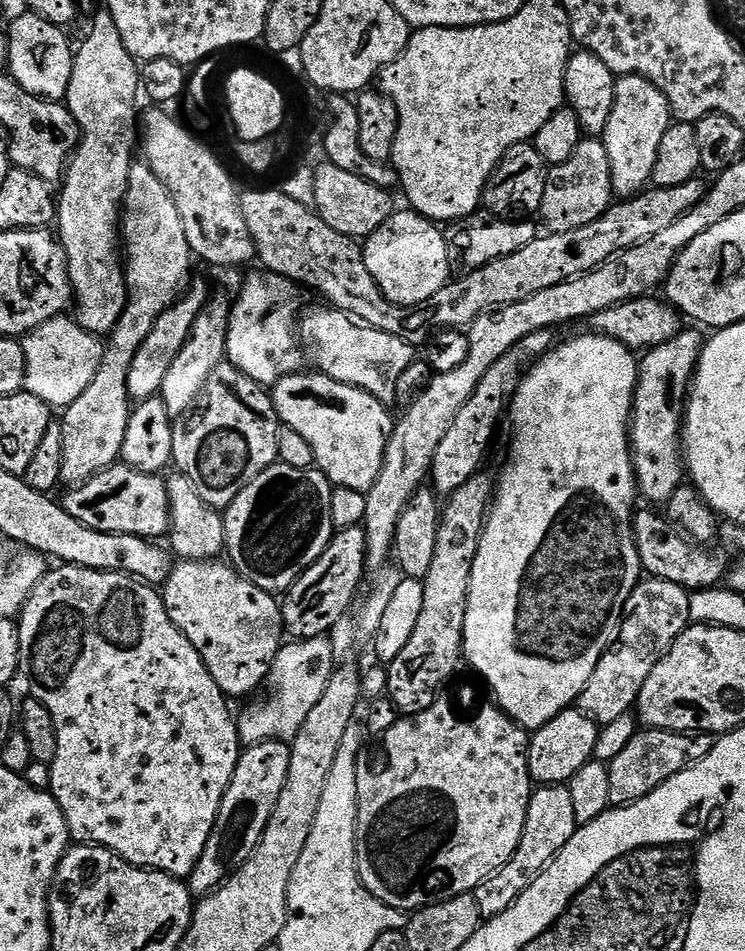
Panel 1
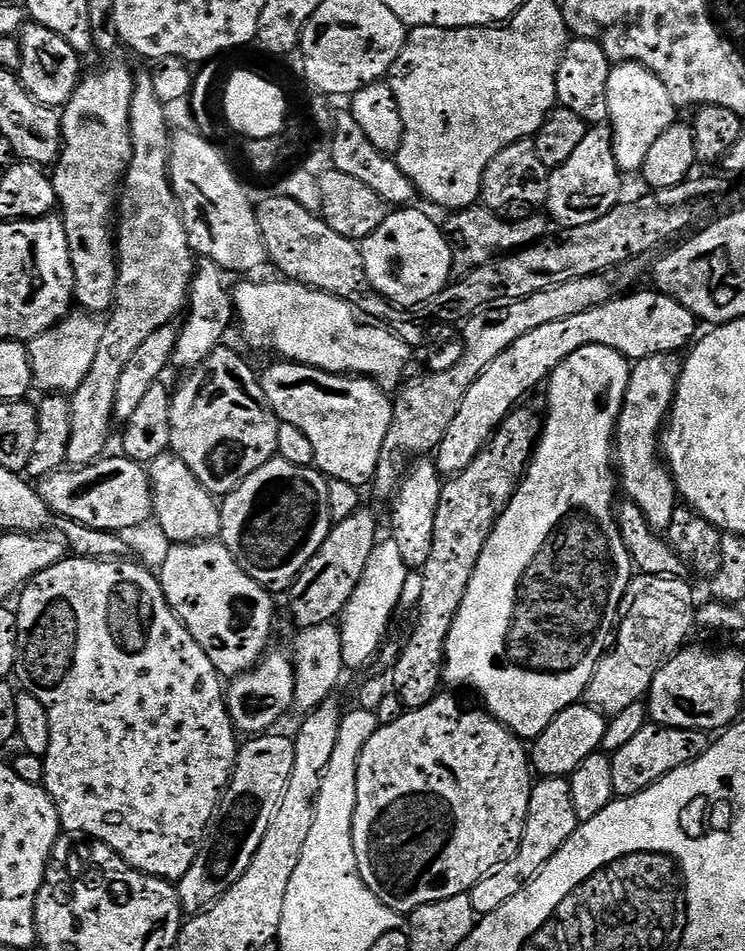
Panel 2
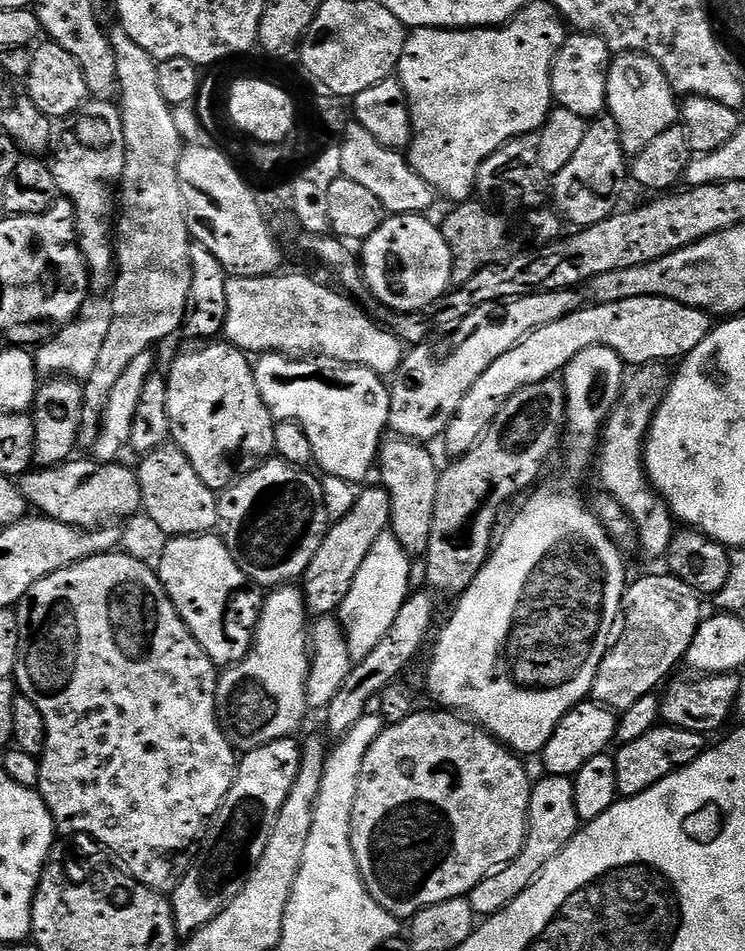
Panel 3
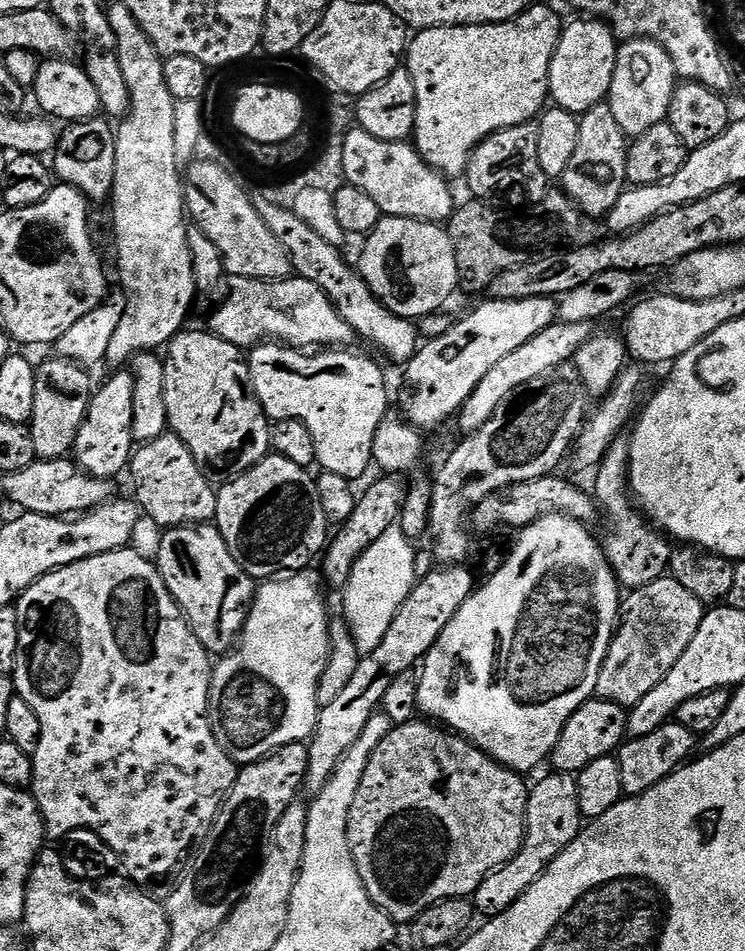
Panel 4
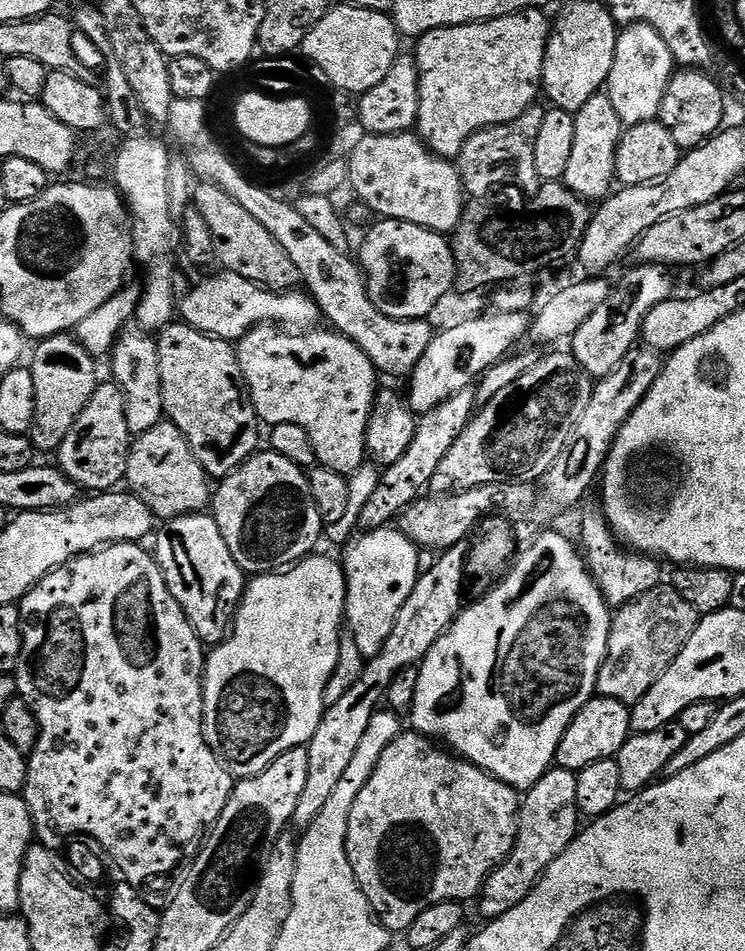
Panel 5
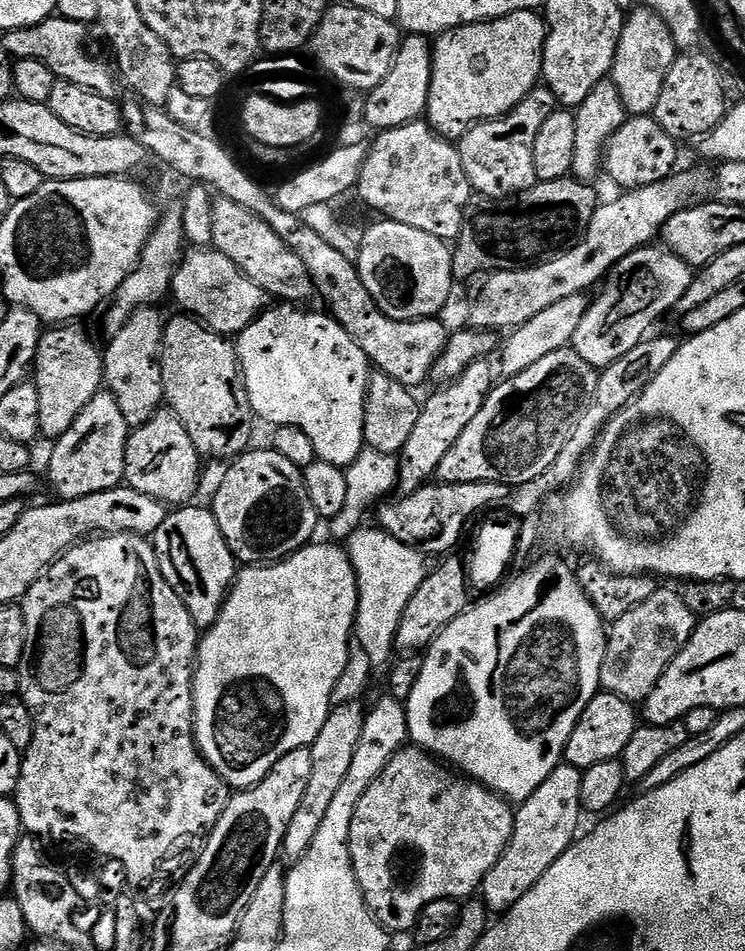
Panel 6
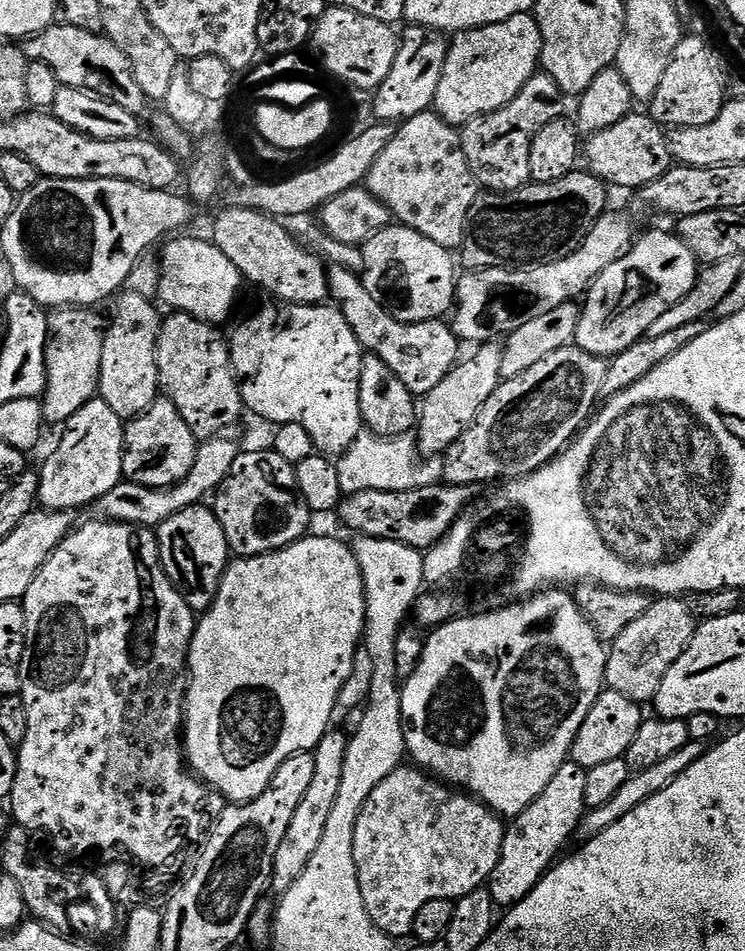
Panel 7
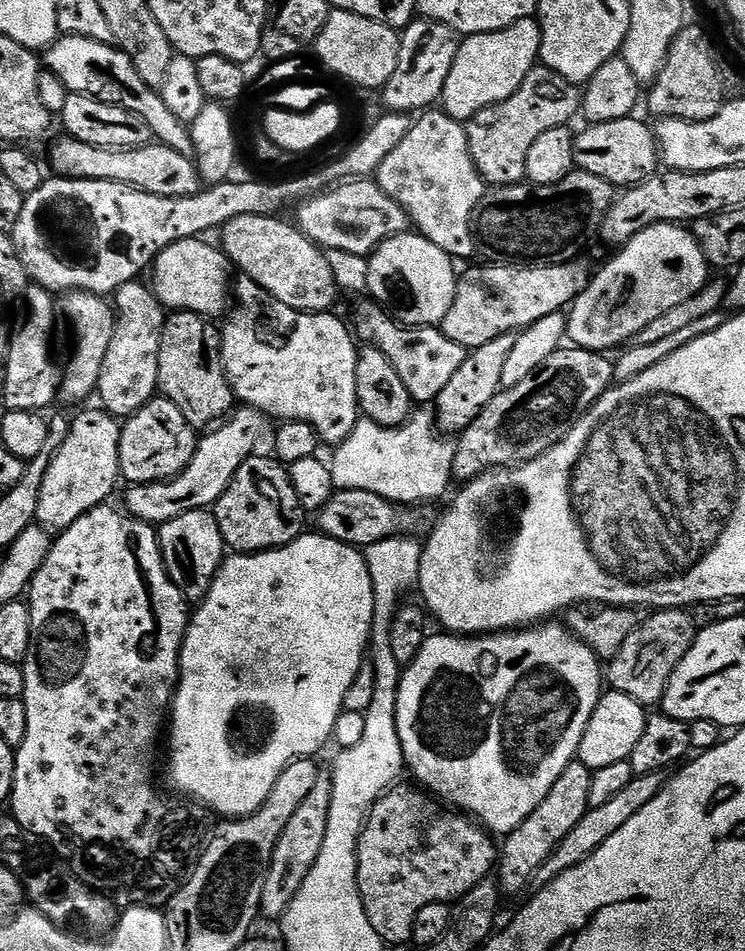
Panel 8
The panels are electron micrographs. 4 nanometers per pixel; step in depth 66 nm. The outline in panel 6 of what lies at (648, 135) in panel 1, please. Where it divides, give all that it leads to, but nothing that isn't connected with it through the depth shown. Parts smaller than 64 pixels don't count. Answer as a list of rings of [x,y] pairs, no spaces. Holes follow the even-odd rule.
[[[633,7],[627,13],[624,29],[618,38],[618,50],[614,54],[614,66],[610,79],[622,94],[624,108],[632,116],[646,116],[655,113],[658,94],[662,94],[662,82],[676,61],[678,49],[668,24],[652,8]]]

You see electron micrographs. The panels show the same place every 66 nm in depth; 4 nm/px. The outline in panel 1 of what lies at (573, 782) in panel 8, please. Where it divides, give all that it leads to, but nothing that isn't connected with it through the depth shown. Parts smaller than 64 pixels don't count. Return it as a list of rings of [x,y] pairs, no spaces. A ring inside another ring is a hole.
[[[546,784],[537,787],[530,798],[530,806],[526,810],[526,826],[522,830],[522,842],[518,842],[518,850],[514,850],[514,858],[506,862],[490,878],[486,878],[477,886],[474,893],[478,902],[481,917],[497,916],[510,906],[526,890],[530,890],[532,883],[548,871],[554,858],[574,838],[578,825],[574,818],[574,806],[570,799],[570,790],[567,784]]]

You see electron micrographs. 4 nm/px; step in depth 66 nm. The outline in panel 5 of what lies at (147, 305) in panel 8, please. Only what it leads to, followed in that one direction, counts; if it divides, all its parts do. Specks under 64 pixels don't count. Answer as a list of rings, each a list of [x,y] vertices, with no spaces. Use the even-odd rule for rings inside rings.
[[[128,330],[121,335],[112,347],[111,379],[122,390],[126,402],[126,426],[133,437],[154,430],[165,419],[164,399],[162,398],[162,366],[158,358],[158,340],[155,335],[143,330]]]

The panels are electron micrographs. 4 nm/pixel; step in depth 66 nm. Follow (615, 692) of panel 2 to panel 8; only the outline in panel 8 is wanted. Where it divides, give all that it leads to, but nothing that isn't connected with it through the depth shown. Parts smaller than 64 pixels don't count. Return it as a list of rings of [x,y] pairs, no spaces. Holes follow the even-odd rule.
[[[668,608],[665,612],[656,612],[648,621],[637,623],[636,629],[622,642],[606,668],[606,680],[611,691],[630,694],[638,703],[651,706],[659,705],[664,698],[664,691],[682,658],[690,650],[696,638],[698,628],[693,624],[687,611],[679,612]]]

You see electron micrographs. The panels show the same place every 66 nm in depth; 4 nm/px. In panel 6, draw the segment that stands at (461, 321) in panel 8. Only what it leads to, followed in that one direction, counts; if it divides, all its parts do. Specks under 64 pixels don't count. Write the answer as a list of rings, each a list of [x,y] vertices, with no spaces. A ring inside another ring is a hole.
[[[700,168],[693,172],[680,170],[667,176],[662,182],[625,191],[609,204],[601,203],[582,242],[562,258],[554,258],[554,262],[533,264],[527,268],[515,268],[509,272],[485,275],[482,280],[484,285],[477,290],[476,297],[472,300],[467,327],[500,334],[503,333],[503,328],[520,328],[530,322],[534,314],[542,314],[546,306],[554,306],[554,302],[562,302],[562,298],[570,298],[570,294],[587,293],[588,288],[592,287],[595,289],[622,262],[622,258],[639,248],[651,245],[655,241],[652,239],[655,236],[657,239],[663,233],[666,222],[674,218],[678,210],[691,208],[697,203],[696,187],[707,180],[709,183],[709,173],[707,176]]]

